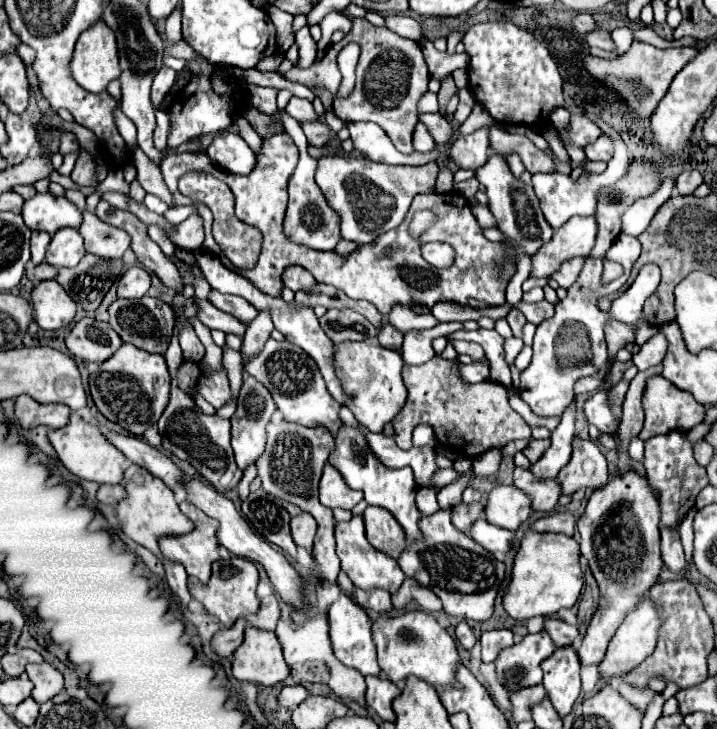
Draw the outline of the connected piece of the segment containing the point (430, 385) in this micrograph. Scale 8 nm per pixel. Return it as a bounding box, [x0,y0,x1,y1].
[392,356,530,458]

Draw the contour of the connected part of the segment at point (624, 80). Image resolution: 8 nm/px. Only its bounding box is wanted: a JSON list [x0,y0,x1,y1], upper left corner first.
[582,42,698,120]

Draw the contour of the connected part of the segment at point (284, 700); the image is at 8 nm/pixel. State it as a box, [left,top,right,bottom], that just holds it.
[278,684,308,710]

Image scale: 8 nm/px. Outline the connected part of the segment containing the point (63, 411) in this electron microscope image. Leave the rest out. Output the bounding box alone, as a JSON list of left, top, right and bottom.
[14,396,70,430]

